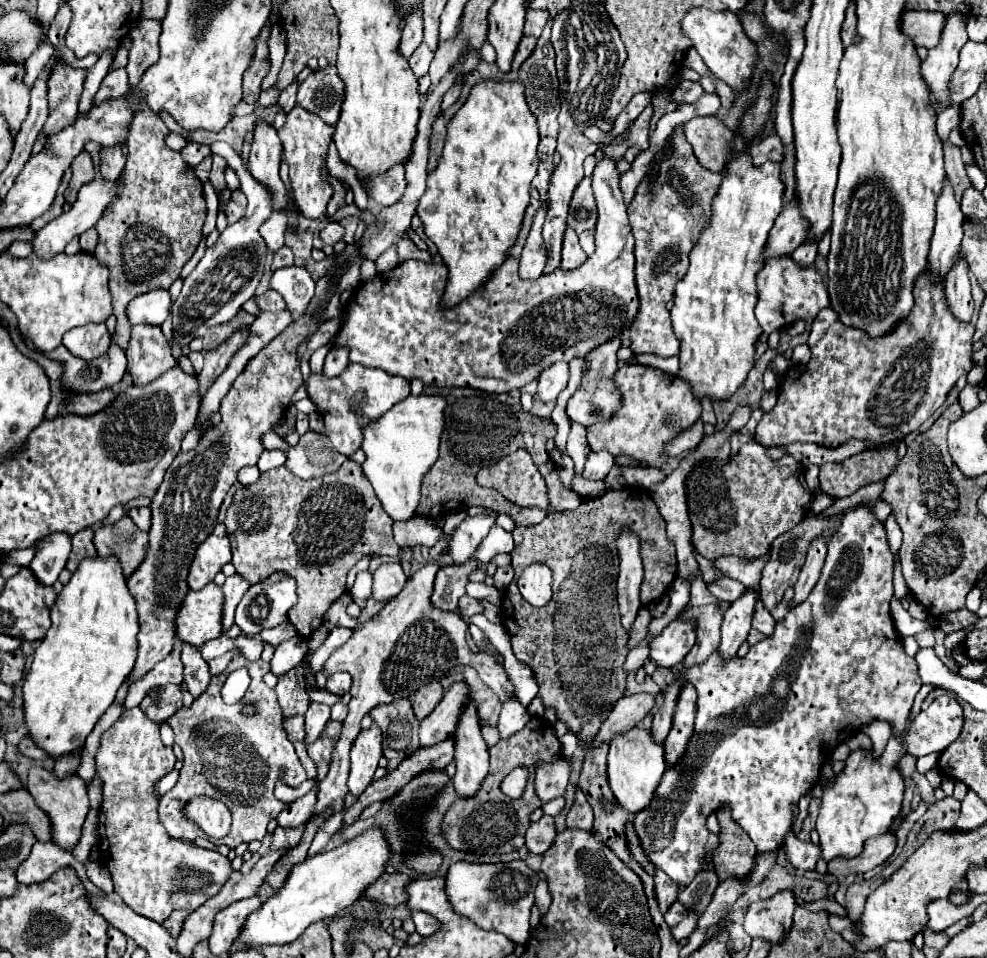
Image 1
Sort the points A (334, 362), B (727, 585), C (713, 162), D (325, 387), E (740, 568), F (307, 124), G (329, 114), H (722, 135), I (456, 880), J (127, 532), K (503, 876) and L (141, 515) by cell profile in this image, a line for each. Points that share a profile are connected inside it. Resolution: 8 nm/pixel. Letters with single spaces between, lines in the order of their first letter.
A
B
C H
D
E
F
G
I K
J
L

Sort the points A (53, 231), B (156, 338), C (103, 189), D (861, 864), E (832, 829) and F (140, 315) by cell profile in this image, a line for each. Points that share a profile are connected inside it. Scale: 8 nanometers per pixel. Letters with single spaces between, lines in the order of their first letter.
A C
B
D
E
F

